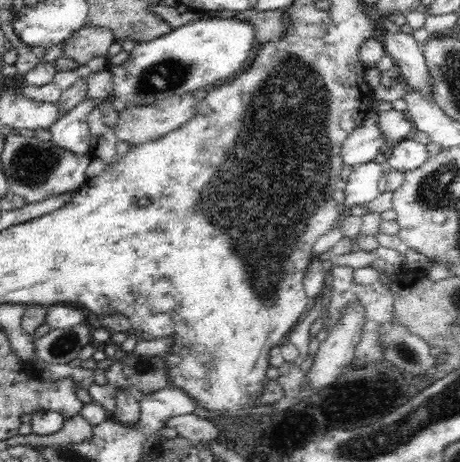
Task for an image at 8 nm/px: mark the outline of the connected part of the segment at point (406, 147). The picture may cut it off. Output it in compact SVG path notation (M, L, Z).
M412 136L396 142L389 158L392 169L406 173L422 167L428 159L426 144L413 140Z

